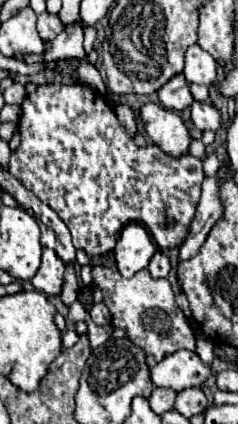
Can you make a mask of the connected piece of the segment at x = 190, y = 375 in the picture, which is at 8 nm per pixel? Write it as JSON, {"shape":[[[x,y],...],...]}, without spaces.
{"shape":[[[174,352],[166,360],[150,368],[150,378],[156,388],[172,388],[180,392],[190,386],[200,386],[210,376],[210,368],[196,352]]]}

